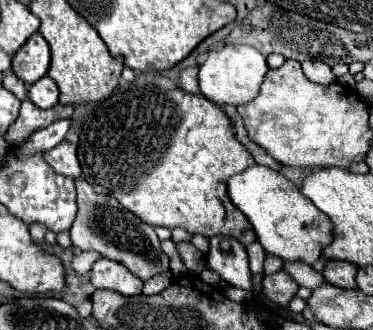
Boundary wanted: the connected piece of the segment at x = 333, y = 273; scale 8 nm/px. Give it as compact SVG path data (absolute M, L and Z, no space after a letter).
M328 261L326 263L326 271L324 271L324 279L330 285L342 287L342 289L356 289L356 265L346 263L346 261Z

